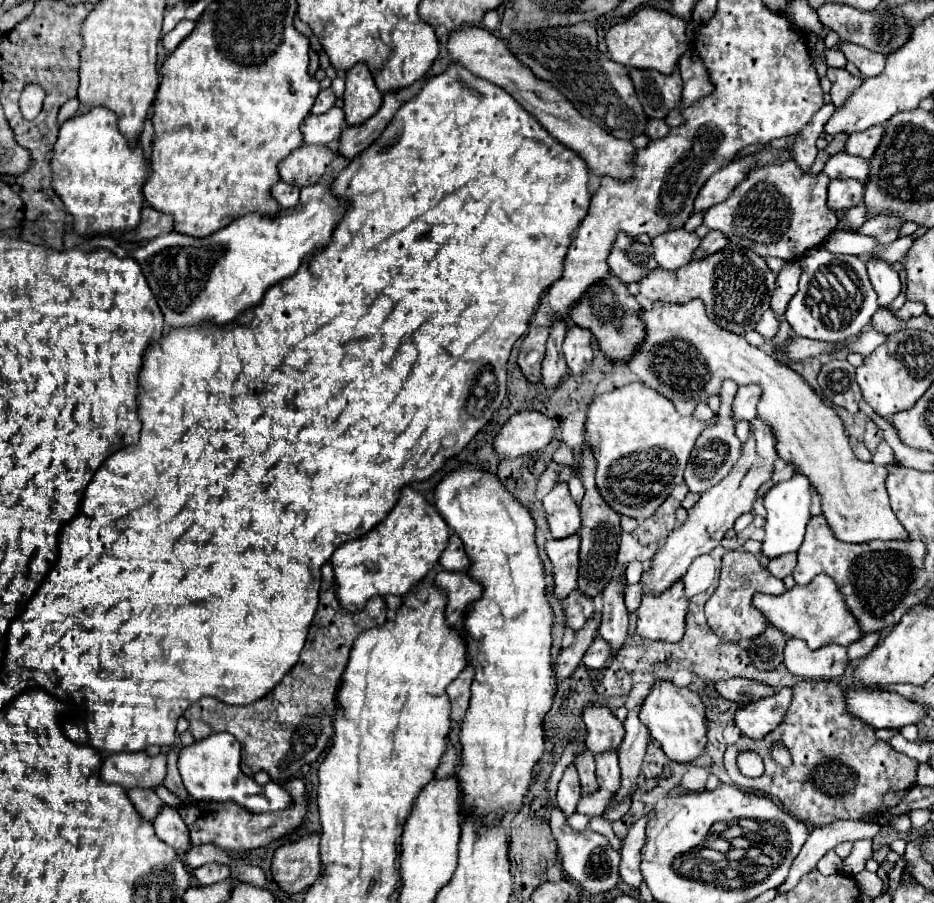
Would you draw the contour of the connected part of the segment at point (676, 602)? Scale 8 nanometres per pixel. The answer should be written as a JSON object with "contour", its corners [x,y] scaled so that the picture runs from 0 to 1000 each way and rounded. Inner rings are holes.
{"contour":[[[730,642],[719,647],[707,660],[692,658],[681,676],[683,702],[692,709],[728,711],[732,704],[737,664]]]}

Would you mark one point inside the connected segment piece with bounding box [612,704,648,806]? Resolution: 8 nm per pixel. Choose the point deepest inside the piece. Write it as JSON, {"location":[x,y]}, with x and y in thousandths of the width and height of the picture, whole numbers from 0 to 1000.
{"location":[677,831]}

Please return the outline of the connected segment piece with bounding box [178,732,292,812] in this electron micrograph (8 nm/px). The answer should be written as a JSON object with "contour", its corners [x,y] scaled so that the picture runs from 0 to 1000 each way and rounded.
{"contour":[[[225,813],[223,817],[208,822],[203,826],[197,826],[191,835],[191,853],[197,866],[197,873],[214,888],[253,888],[259,895],[266,895],[268,899],[298,899],[308,895],[313,890],[313,882],[296,866],[289,866],[285,870],[276,870],[270,862],[261,859],[257,853],[257,822],[244,813]]]}

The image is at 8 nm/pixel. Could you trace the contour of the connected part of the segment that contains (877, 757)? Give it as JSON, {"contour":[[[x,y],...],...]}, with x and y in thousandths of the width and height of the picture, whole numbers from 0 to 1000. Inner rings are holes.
{"contour":[[[857,753],[848,760],[848,780],[842,791],[842,800],[835,802],[827,813],[822,813],[816,819],[805,819],[801,815],[792,815],[792,819],[777,828],[775,835],[775,848],[782,859],[782,864],[790,873],[807,873],[827,886],[833,886],[842,899],[852,904],[854,908],[867,913],[867,915],[884,915],[895,908],[921,908],[925,901],[936,899],[944,882],[953,875],[972,875],[981,866],[981,842],[974,842],[970,835],[955,831],[946,819],[940,819],[936,813],[936,806],[931,802],[925,802],[921,795],[912,793],[904,780],[904,764],[893,755],[884,753]],[[835,822],[844,828],[848,837],[848,848],[839,850],[831,846],[824,837],[824,828]],[[794,831],[807,831],[818,842],[818,857],[814,862],[799,862],[792,857],[788,848],[788,837]]]}

